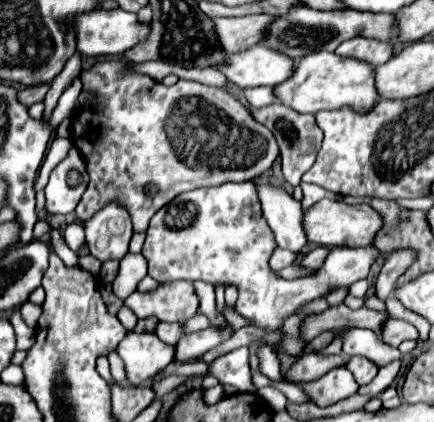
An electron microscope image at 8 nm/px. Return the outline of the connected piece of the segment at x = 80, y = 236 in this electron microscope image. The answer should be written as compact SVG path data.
M70 222L64 228L64 238L66 238L66 244L72 250L80 250L82 244L84 244L84 228L82 228L82 224L80 222Z

